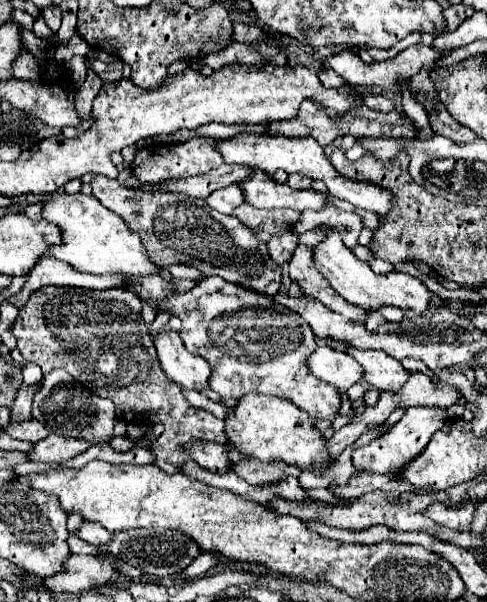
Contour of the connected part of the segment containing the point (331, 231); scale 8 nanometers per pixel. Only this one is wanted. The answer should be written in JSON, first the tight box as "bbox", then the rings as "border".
{"bbox":[311,224,431,314],"border":[[[321,224],[315,230],[319,230],[323,234],[323,238],[311,246],[313,252],[313,264],[315,268],[327,278],[327,282],[331,284],[331,288],[343,296],[347,302],[357,304],[361,308],[381,308],[381,306],[395,306],[395,308],[409,308],[417,314],[423,314],[427,310],[429,298],[431,298],[431,290],[415,276],[403,274],[403,272],[389,272],[389,274],[375,274],[371,270],[371,266],[367,262],[361,262],[353,250],[349,250],[343,242],[341,242],[341,234],[337,232],[337,228],[329,226],[329,224]]]}

